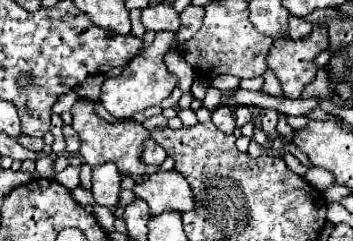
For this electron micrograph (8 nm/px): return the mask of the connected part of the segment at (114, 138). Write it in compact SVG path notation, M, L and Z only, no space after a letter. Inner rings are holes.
M90 99L78 101L72 107L72 117L74 117L72 127L80 135L80 141L82 141L78 153L84 157L84 161L88 165L100 167L106 161L110 161L110 163L116 163L122 173L130 173L130 175L144 175L146 173L146 165L140 157L142 157L142 141L150 133L140 123L136 123L136 121L108 123L94 113L94 101L90 101Z

